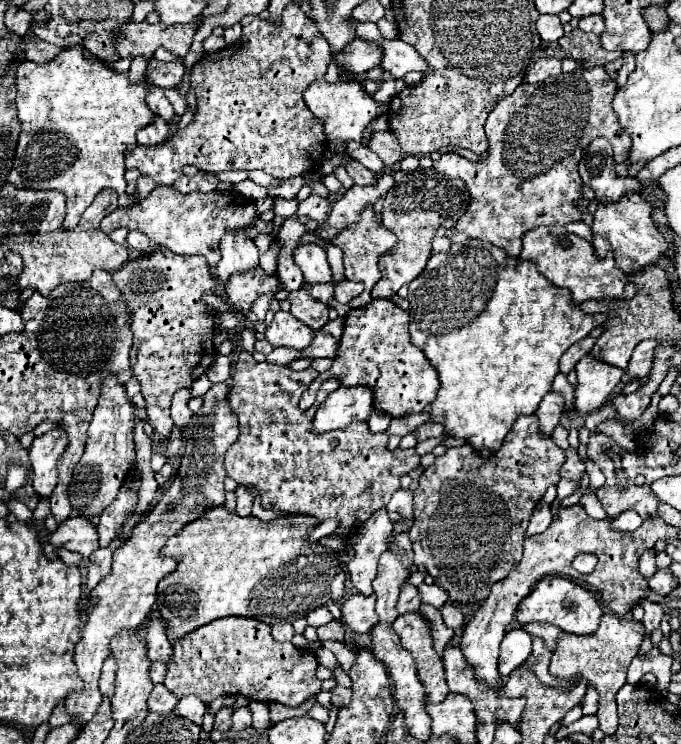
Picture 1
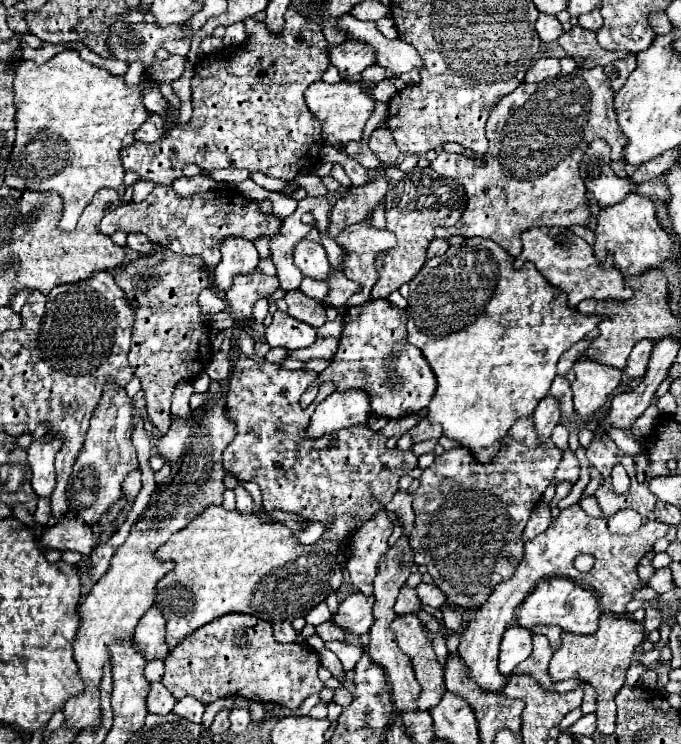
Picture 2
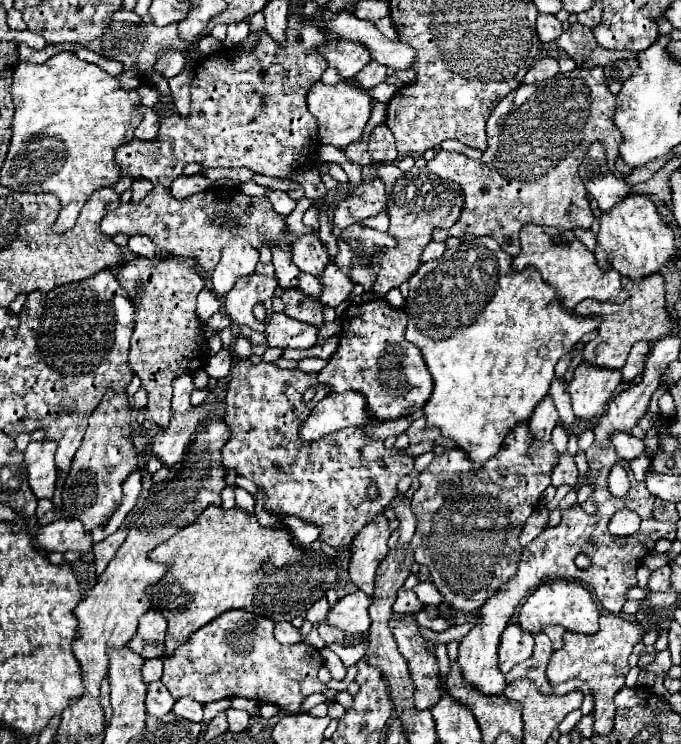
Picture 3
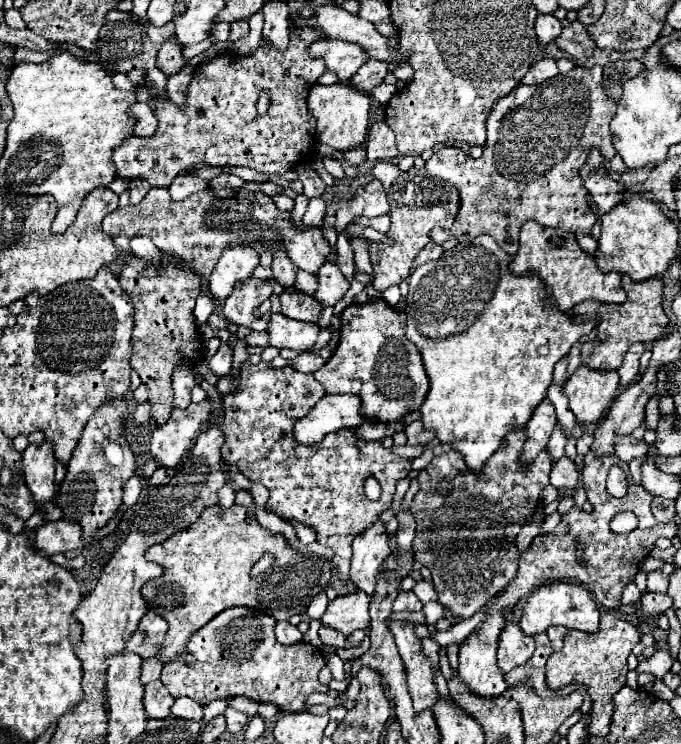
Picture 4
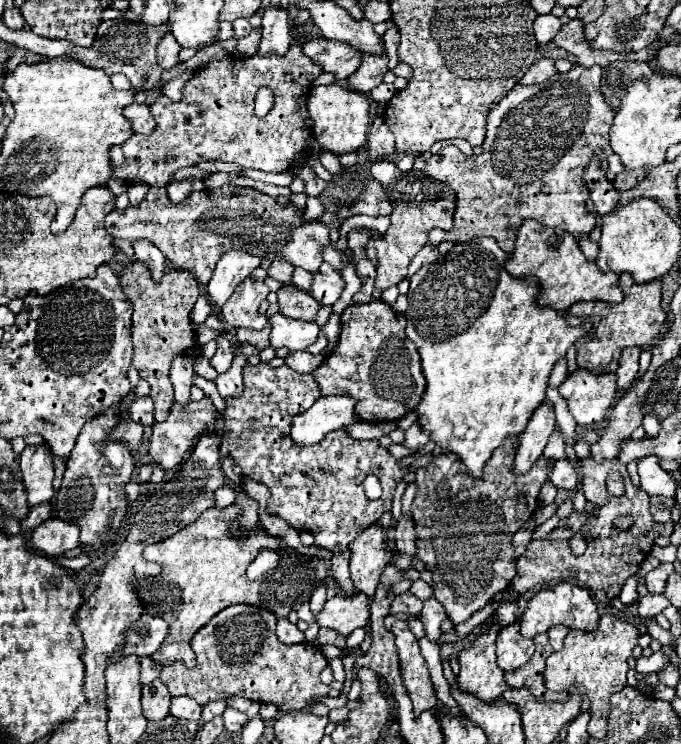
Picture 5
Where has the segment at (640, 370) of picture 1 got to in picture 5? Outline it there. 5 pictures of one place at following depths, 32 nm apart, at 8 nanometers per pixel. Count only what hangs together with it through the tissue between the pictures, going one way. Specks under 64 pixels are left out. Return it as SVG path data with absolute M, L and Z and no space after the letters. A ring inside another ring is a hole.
M630 346L622 352L622 360L620 360L620 366L616 370L616 376L618 376L618 388L624 390L628 388L636 374L638 374L638 358L640 358L640 352L642 352L642 346Z

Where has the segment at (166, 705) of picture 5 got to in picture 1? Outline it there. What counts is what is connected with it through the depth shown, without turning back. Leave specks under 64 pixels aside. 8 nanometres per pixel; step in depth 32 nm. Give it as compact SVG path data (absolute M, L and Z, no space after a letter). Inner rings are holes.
M156 684L150 698L148 698L148 708L158 714L172 712L176 704L178 704L178 698L172 696L172 692L164 684Z

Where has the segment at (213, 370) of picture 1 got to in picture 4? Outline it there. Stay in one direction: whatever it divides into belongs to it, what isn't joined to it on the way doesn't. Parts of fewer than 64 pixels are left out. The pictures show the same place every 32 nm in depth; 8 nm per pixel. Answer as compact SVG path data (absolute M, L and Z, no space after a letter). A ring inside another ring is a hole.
M222 342L220 350L208 360L208 368L216 376L226 376L232 370L232 348L226 342Z

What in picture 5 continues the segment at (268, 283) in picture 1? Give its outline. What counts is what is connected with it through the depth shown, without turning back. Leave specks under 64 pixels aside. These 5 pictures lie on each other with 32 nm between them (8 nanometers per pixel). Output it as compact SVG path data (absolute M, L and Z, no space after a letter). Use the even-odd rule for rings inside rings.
M244 280L238 286L238 294L230 296L228 302L222 306L222 320L234 328L252 328L262 330L268 324L268 318L258 314L260 304L266 300L270 288L260 280Z

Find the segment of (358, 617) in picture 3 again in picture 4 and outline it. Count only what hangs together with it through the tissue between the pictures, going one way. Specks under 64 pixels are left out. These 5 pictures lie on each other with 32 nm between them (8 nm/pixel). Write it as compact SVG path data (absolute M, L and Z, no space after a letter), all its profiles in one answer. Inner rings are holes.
M356 590L354 594L338 596L328 604L326 614L322 616L322 624L340 630L344 636L350 636L354 630L368 630L370 596Z

